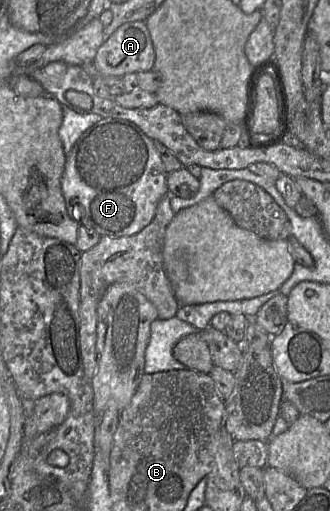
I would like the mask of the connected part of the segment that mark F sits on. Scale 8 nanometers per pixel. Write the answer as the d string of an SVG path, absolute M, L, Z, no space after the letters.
M103 118L80 136L67 155L61 187L67 212L79 225L92 228L101 236L122 237L140 232L153 220L158 202L169 193L167 175L153 141L136 124Z

